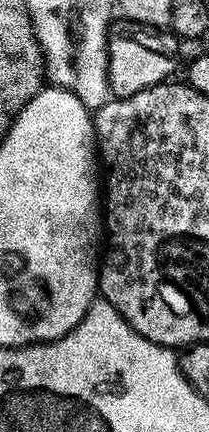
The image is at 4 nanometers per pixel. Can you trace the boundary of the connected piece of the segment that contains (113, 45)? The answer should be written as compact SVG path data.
M111 22L107 37L107 85L111 96L135 95L158 83L167 82L173 76L170 74L174 71L175 40L169 34L162 34L166 33L140 23Z

